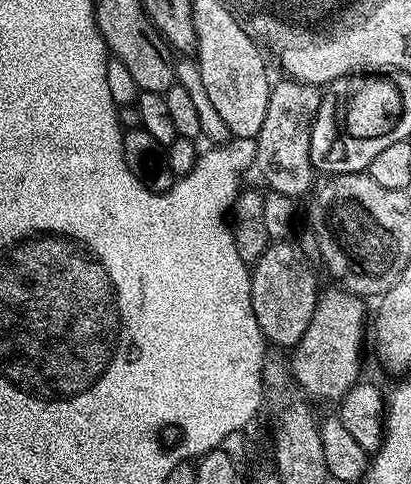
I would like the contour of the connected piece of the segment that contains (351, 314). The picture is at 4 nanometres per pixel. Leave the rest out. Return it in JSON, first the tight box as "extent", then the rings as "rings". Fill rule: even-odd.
{"extent":[289,286,363,401],"rings":[[[339,286],[322,293],[313,310],[309,330],[289,356],[291,373],[312,401],[343,399],[354,384],[360,383],[359,367],[363,364],[363,304],[354,292]],[[312,396],[312,397],[311,397]],[[315,399],[315,400],[314,400]]]}

